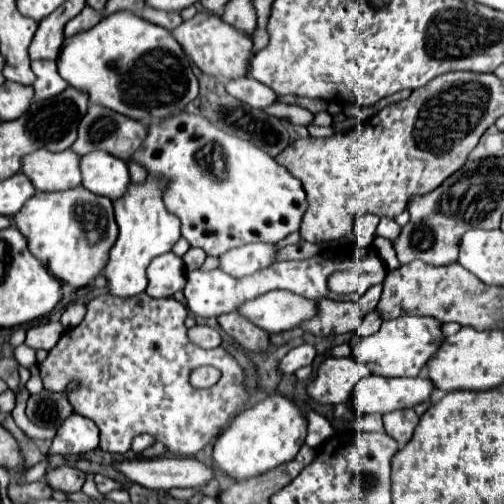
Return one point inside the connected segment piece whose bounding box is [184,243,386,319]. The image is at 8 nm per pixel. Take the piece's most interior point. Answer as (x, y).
(210, 294)

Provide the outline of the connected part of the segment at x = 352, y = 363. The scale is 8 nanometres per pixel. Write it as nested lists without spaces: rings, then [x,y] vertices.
[[[326,357],[316,367],[312,383],[308,383],[308,399],[320,405],[346,403],[352,387],[368,375],[368,367],[352,357]]]

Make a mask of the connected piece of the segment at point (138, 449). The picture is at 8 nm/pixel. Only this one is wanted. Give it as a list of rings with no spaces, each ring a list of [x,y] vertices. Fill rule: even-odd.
[[[138,435],[136,439],[134,439],[134,443],[132,443],[132,453],[136,453],[136,455],[140,455],[146,447],[150,447],[150,445],[154,445],[154,437],[152,435]]]

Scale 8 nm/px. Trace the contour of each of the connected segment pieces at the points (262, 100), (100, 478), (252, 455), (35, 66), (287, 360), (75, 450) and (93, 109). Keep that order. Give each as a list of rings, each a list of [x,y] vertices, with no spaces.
[[[252,77],[232,79],[226,83],[226,89],[230,91],[232,97],[236,97],[242,103],[248,103],[250,107],[256,107],[256,109],[264,109],[276,101],[276,93]]]
[[[96,475],[96,485],[98,485],[98,491],[100,491],[100,493],[108,493],[108,491],[112,491],[112,489],[122,489],[120,483],[116,483],[114,479],[108,479],[108,477],[104,477],[104,475]]]
[[[280,393],[268,395],[264,401],[244,409],[230,427],[218,437],[214,445],[214,467],[224,471],[228,477],[238,481],[256,477],[272,467],[278,467],[286,461],[292,461],[306,437],[306,417],[304,411],[290,399]]]
[[[32,61],[32,71],[36,73],[36,81],[32,85],[36,101],[50,99],[68,87],[68,83],[58,75],[56,61]]]
[[[298,345],[298,347],[292,347],[278,363],[278,371],[282,375],[292,375],[296,373],[300,367],[306,367],[306,365],[312,365],[314,363],[314,357],[316,357],[316,351],[312,345]]]
[[[72,413],[58,429],[50,451],[60,455],[80,455],[98,447],[98,427],[92,419]]]
[[[90,105],[88,107],[88,113],[84,115],[84,119],[80,121],[80,127],[78,127],[78,139],[74,141],[74,145],[70,147],[76,155],[86,155],[90,151],[106,151],[118,159],[124,159],[128,161],[132,157],[132,153],[140,147],[140,143],[144,141],[144,137],[148,135],[148,127],[142,125],[140,121],[136,119],[130,119],[126,115],[120,115],[112,109],[106,109],[102,105]]]

